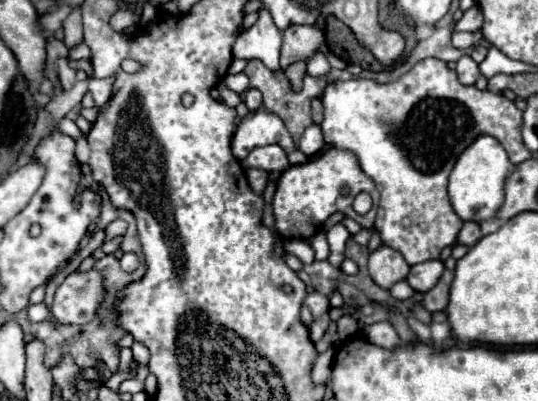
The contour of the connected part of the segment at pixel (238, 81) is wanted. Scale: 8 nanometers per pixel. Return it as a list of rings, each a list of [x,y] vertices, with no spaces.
[[[236,73],[236,75],[226,75],[224,83],[228,85],[228,89],[232,89],[234,93],[244,93],[248,89],[248,77],[244,73]]]

